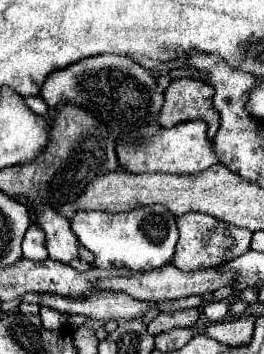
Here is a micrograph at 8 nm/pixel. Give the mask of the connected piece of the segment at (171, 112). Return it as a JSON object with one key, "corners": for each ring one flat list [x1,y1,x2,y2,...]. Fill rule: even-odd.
{"corners":[[172,80,164,92,164,104,158,114,158,124,162,128,172,128,188,120,202,120,208,124,208,138,212,140,220,126,220,118,212,108,212,94,214,90,200,80]]}

